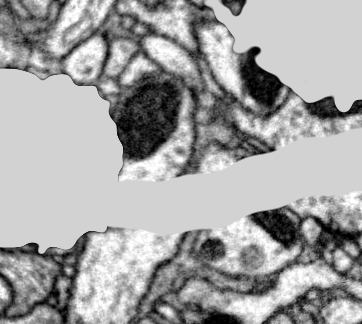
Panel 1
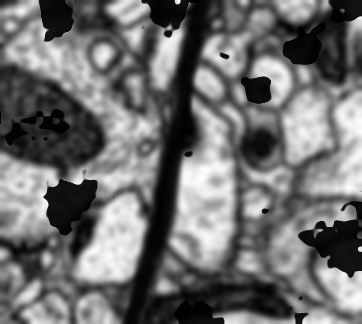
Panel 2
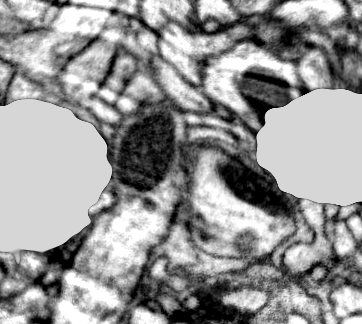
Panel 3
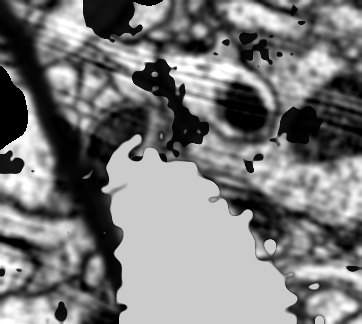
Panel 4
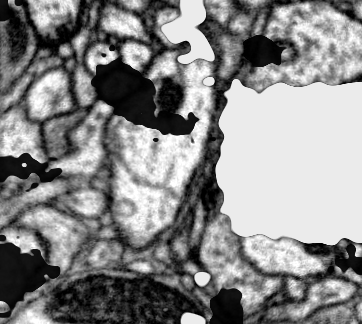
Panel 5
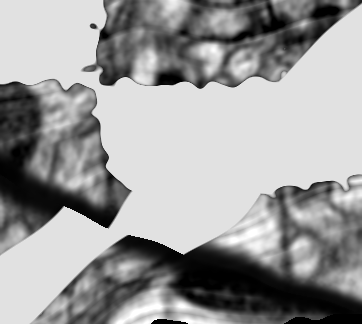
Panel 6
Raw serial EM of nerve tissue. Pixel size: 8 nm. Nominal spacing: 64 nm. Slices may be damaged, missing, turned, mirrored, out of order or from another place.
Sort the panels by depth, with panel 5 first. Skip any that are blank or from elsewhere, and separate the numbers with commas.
5, 6, 2, 4, 1, 3

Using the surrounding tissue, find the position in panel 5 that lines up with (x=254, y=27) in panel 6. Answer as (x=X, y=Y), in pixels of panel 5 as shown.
(x=98, y=26)

